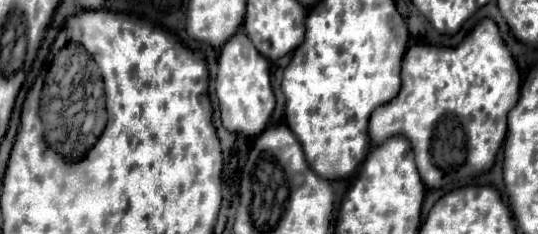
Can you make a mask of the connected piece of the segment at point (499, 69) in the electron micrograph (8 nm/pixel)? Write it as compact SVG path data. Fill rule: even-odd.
M483 18L473 28L473 32L455 48L411 44L403 58L401 78L403 78L401 92L391 102L375 108L375 112L371 114L369 120L371 142L377 146L383 144L389 136L403 134L413 146L419 174L429 188L441 188L447 184L461 186L467 184L465 178L489 170L507 134L507 114L517 104L521 86L519 70L507 44L499 34L497 24L491 18Z

